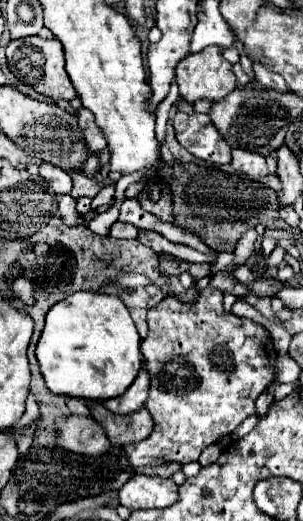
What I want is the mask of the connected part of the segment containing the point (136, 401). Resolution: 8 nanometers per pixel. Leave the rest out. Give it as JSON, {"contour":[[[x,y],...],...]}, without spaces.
{"contour":[[[142,360],[142,370],[138,372],[138,376],[136,376],[136,380],[132,382],[132,386],[130,386],[122,396],[104,400],[102,404],[104,404],[108,410],[116,412],[116,414],[130,414],[130,412],[138,410],[138,408],[146,402],[148,390],[150,390],[150,374],[148,374],[148,368],[146,368],[146,364],[144,364],[144,360]]]}

